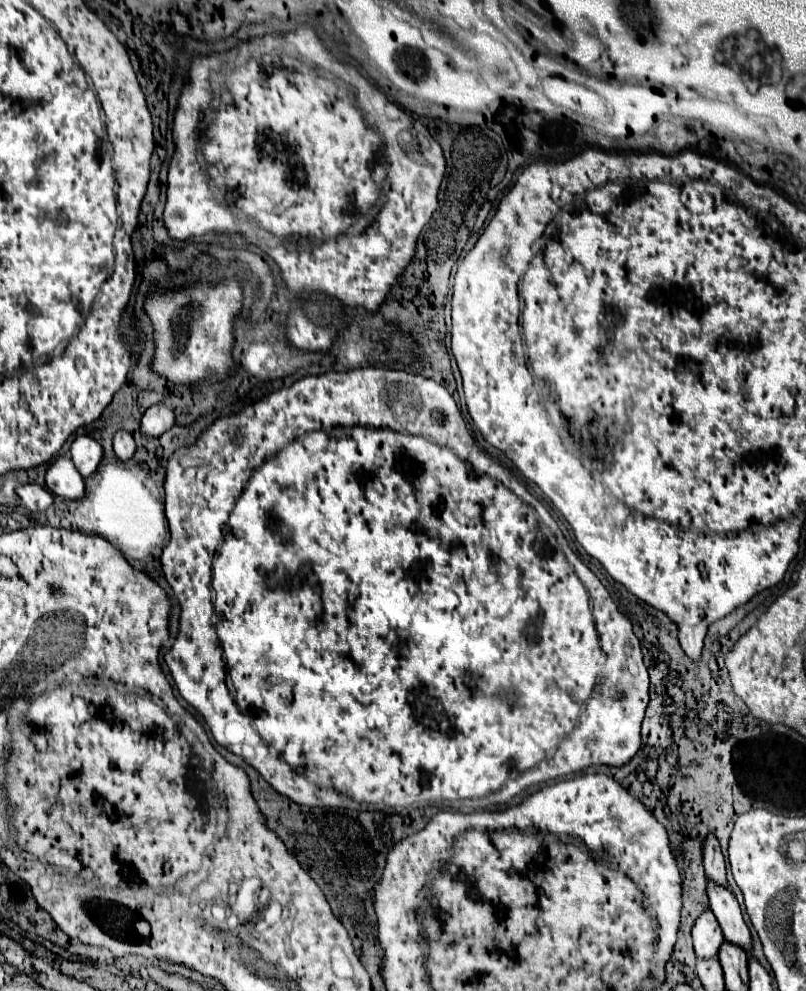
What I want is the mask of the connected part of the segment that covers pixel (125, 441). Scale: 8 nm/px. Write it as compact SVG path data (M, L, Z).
M117 431L115 433L115 439L113 439L113 449L115 449L115 455L121 459L121 461L127 461L133 457L137 445L135 445L135 439L129 431Z

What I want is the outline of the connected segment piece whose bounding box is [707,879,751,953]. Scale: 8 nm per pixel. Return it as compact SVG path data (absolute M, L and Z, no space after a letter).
M707 879L707 893L709 893L709 907L715 913L725 939L743 947L749 953L751 933L743 921L741 907L739 907L733 891L729 887L717 889L717 885L713 885L713 881Z

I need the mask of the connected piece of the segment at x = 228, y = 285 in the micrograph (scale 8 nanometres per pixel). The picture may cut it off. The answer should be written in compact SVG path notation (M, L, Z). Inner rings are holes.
M227 279L221 285L195 285L167 295L153 295L145 311L155 327L155 363L153 369L169 377L173 383L193 383L205 379L211 373L223 377L233 369L231 345L233 345L233 317L241 311L243 293L237 279Z

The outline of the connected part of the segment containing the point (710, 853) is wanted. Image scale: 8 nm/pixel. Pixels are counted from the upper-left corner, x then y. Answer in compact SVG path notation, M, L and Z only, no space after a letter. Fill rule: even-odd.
M709 833L703 841L703 865L705 865L705 873L709 879L713 879L721 885L727 885L725 861L723 861L723 855L719 849L719 841L713 833Z

